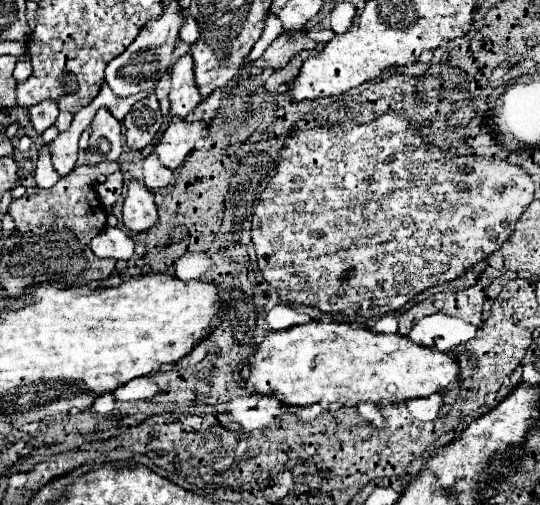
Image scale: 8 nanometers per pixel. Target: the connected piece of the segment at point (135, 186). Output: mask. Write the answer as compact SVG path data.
M136 180L128 182L128 192L122 210L122 222L132 232L148 232L158 224L158 210L154 194L140 186Z

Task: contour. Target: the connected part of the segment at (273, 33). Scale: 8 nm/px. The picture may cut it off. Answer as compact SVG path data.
M268 14L268 16L266 16L266 28L264 28L264 32L262 32L262 38L256 42L256 46L254 46L252 52L248 54L246 66L252 66L252 64L264 54L264 50L268 48L268 44L270 44L272 40L276 40L280 34L282 34L282 22L278 22L272 14Z

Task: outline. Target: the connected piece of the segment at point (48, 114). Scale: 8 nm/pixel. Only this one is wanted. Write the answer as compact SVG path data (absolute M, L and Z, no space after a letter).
M52 100L42 102L40 106L32 106L32 108L28 108L28 112L30 112L32 126L34 126L34 130L36 130L38 134L42 134L46 128L50 128L50 126L56 122L58 114L60 114L58 106L56 106Z

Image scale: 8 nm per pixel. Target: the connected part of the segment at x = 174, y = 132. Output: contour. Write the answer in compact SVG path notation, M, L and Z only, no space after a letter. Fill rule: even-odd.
M174 118L156 146L156 154L162 166L176 170L192 152L194 144L204 136L204 130L204 122L186 122Z

